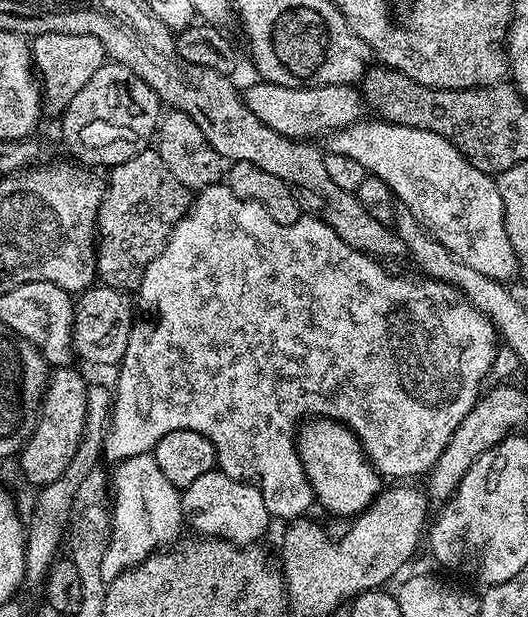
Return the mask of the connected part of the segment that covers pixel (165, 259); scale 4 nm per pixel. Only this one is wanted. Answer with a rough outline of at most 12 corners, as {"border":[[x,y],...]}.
{"border":[[218,181],[147,265],[112,461],[211,441],[274,520],[310,417],[428,473],[493,322]]}

